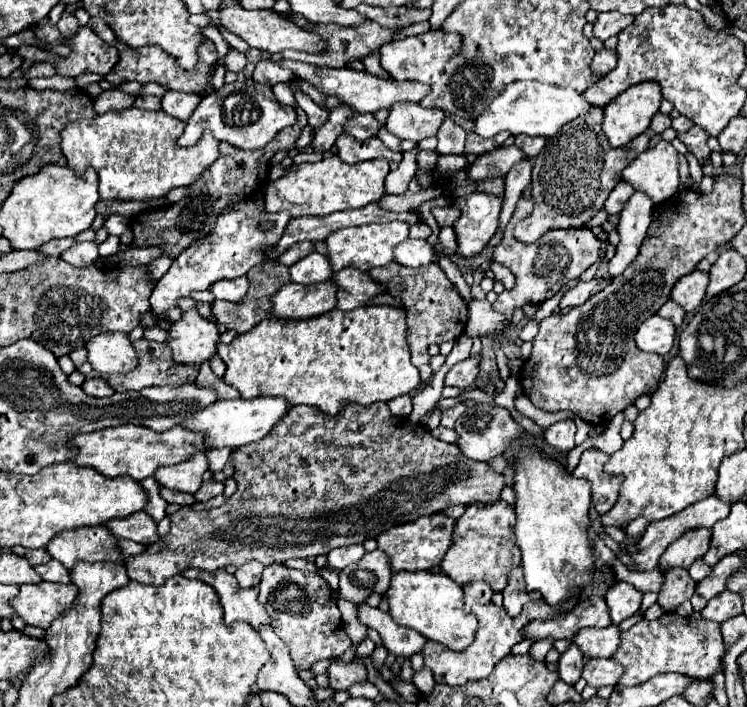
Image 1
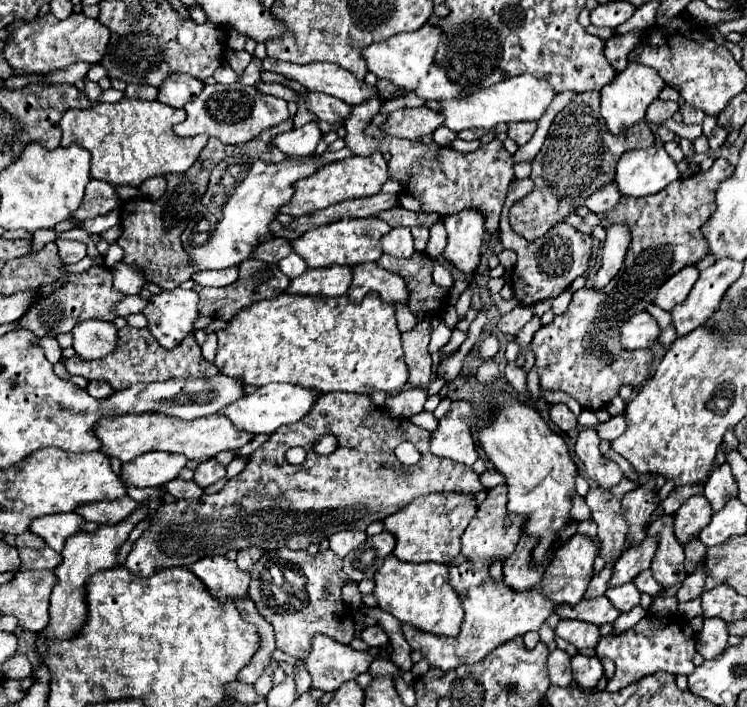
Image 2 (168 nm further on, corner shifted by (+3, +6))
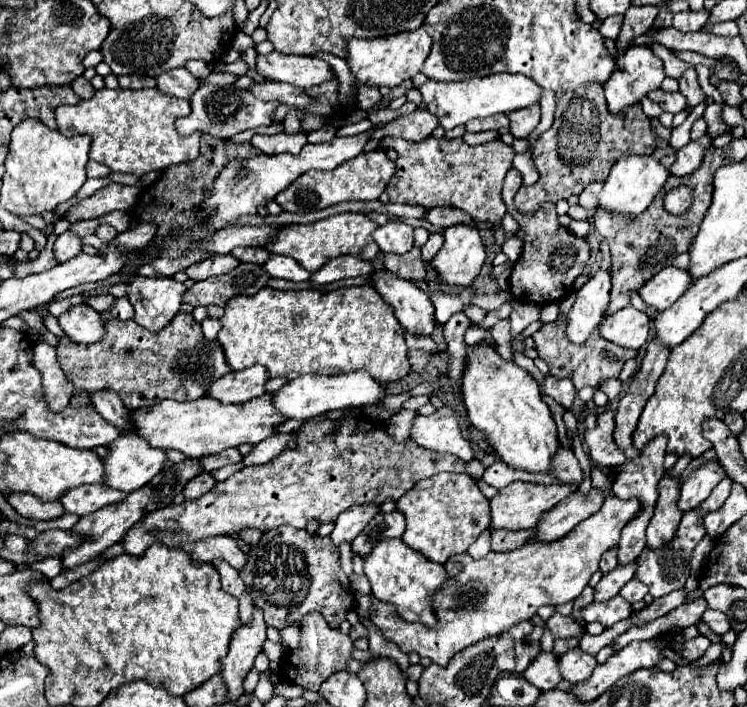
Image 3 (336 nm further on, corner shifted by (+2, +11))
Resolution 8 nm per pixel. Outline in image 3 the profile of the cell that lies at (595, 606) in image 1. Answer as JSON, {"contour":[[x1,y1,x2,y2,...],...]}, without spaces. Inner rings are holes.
{"contour":[[616,595,610,601,602,601,602,603,594,601,594,603,586,605,586,607,582,607,580,613,582,613,582,619,586,623,598,621,604,627,612,627,620,619,626,619,632,611,630,611,630,603,624,601,620,595]]}

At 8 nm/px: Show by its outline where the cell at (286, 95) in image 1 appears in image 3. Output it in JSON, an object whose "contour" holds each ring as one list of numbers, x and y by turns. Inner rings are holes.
{"contour":[[290,111,290,113,286,115,286,119,284,119,284,131,286,131,286,133,296,133,296,131,304,131,304,129,300,127,300,119,298,119,296,111]]}

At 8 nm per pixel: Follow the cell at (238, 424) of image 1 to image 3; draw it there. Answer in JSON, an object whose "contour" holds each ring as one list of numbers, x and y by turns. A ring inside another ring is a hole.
{"contour":[[364,371,346,373,346,375,302,375,298,379,288,381,282,389,278,389,272,395,272,405,282,417,306,421,334,409,370,405,382,397,382,391,384,391,384,385,374,381]]}

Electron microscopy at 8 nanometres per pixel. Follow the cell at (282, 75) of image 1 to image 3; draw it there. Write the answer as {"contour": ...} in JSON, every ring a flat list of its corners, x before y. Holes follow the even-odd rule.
{"contour":[[212,72,207,78,200,80,200,85,204,83,210,83,213,85,220,85,220,87,224,87,226,83,234,83,238,79,238,75,234,75,234,73,215,73]]}

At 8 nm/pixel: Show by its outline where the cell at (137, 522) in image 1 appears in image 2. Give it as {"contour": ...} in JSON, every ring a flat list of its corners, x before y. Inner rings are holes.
{"contour":[[123,496,123,500,119,498,119,502,89,502,87,506,81,506,75,512,79,512,79,516,83,516,83,520,87,520,87,522,95,522,95,524,117,524,117,522,125,520,133,510,137,510,137,506,139,506,139,502,135,502,129,496]]}

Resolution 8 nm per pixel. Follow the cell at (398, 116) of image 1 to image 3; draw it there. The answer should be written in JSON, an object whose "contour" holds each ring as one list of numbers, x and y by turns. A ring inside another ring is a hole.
{"contour":[[416,109,410,115,400,115,384,125,374,125,372,127,372,139,382,139,382,137,402,137,406,141,422,141,430,137,430,133,436,129,438,117,428,113,428,109]]}

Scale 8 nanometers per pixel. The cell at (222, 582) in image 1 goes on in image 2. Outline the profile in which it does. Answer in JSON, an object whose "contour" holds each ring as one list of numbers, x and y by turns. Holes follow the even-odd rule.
{"contour":[[207,556,199,562,187,566,197,578,203,580,207,590,217,596,221,602,229,598,247,596,251,576,237,568,233,560,227,556]]}

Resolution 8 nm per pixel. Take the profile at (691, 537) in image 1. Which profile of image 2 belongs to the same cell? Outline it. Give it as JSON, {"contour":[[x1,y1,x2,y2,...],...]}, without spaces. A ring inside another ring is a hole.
{"contour":[[703,494,691,496,675,514,675,536,685,546,695,534,699,534,711,522,713,510]]}

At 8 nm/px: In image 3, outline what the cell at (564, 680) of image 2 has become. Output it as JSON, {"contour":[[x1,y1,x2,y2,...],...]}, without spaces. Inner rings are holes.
{"contour":[[542,651,536,657,536,661,532,661,532,665,524,671,524,677,542,691,554,689,562,681,558,669,558,657,552,651]]}

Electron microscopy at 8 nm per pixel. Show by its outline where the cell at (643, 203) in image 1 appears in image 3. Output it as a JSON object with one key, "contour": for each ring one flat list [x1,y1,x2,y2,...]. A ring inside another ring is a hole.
{"contour":[[600,269,576,293,576,303,566,315,566,333,572,343,584,343,592,329,602,321,610,293,610,269]]}

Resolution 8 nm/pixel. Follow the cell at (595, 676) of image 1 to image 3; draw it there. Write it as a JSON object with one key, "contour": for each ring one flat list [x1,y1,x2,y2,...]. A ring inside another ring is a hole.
{"contour":[[570,649,560,657,560,673,570,683,586,681,596,665,598,665,596,659,580,649]]}

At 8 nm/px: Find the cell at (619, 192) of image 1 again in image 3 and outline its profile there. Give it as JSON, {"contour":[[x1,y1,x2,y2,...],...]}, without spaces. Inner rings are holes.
{"contour":[[596,181,592,185,588,185,582,193,580,193,580,205,584,209,596,209,598,207,598,193,602,191,602,183]]}

